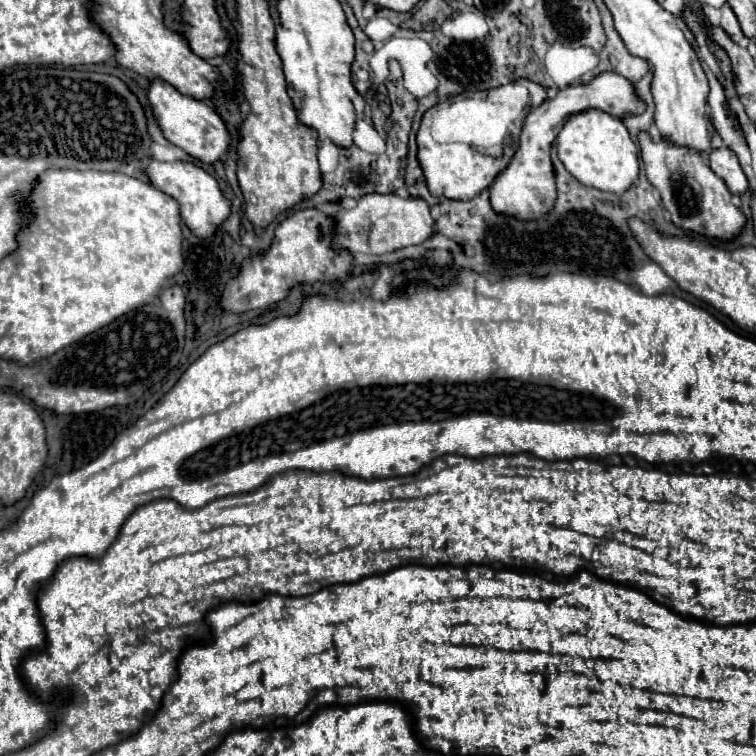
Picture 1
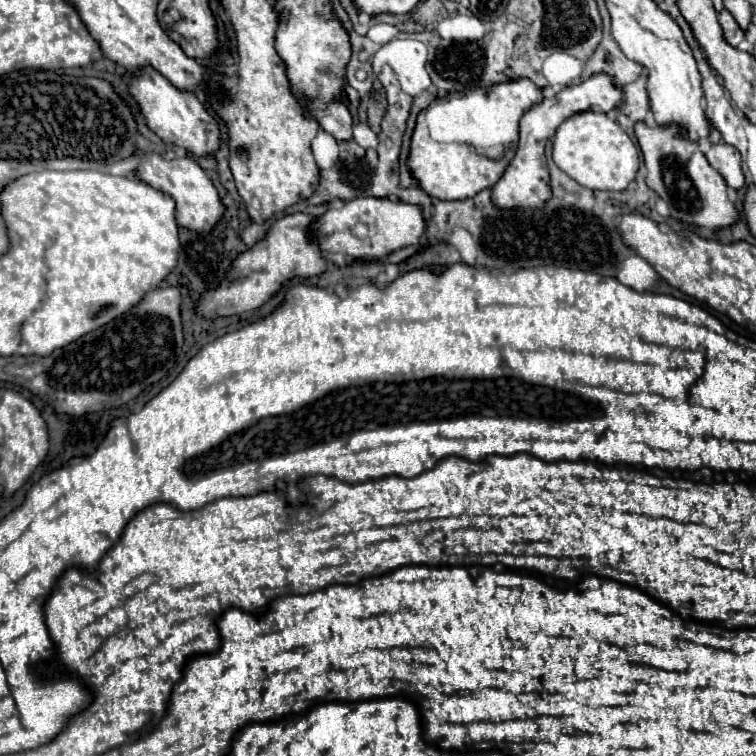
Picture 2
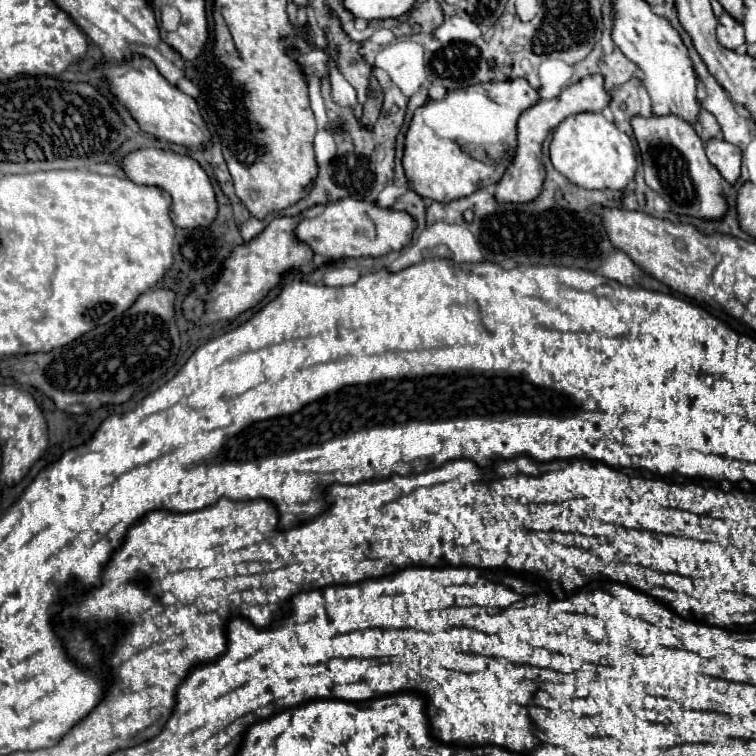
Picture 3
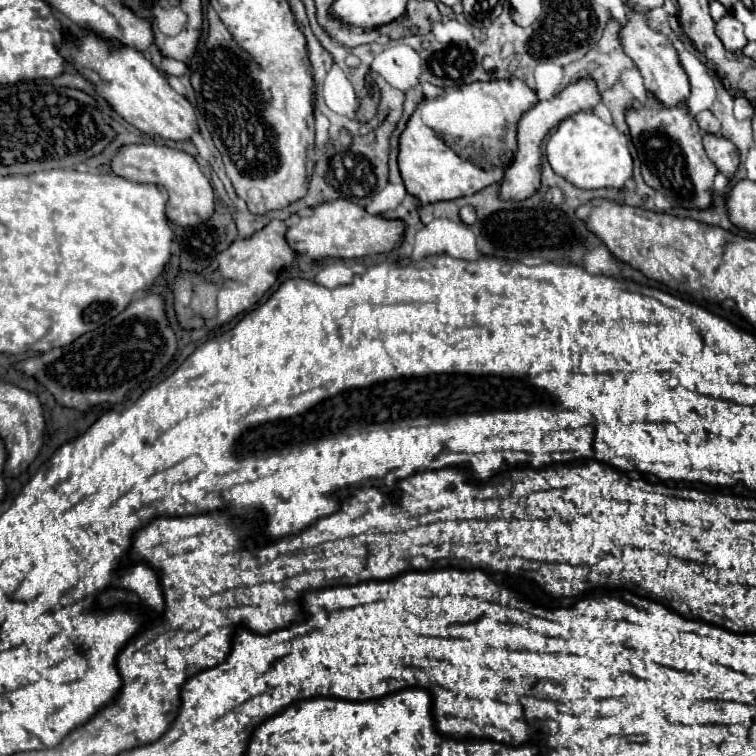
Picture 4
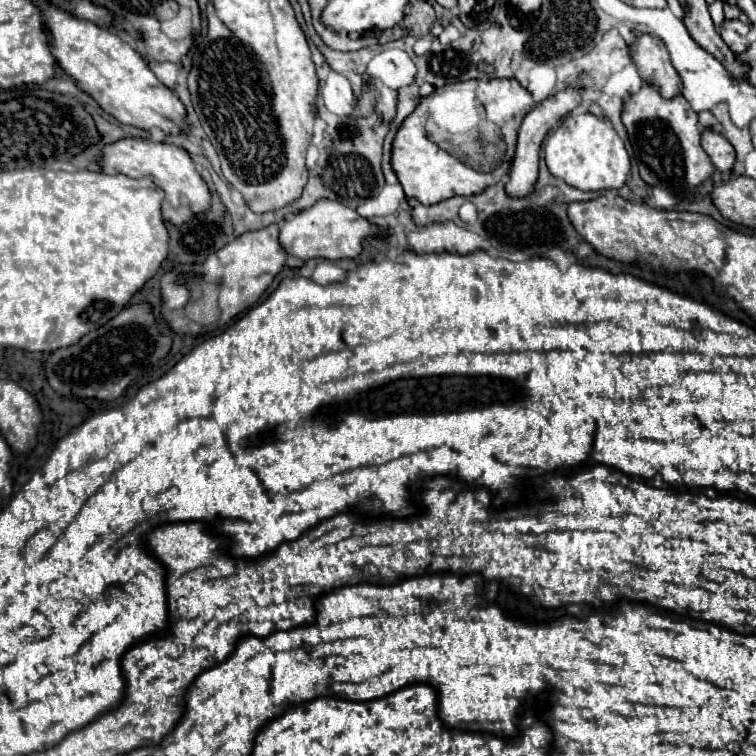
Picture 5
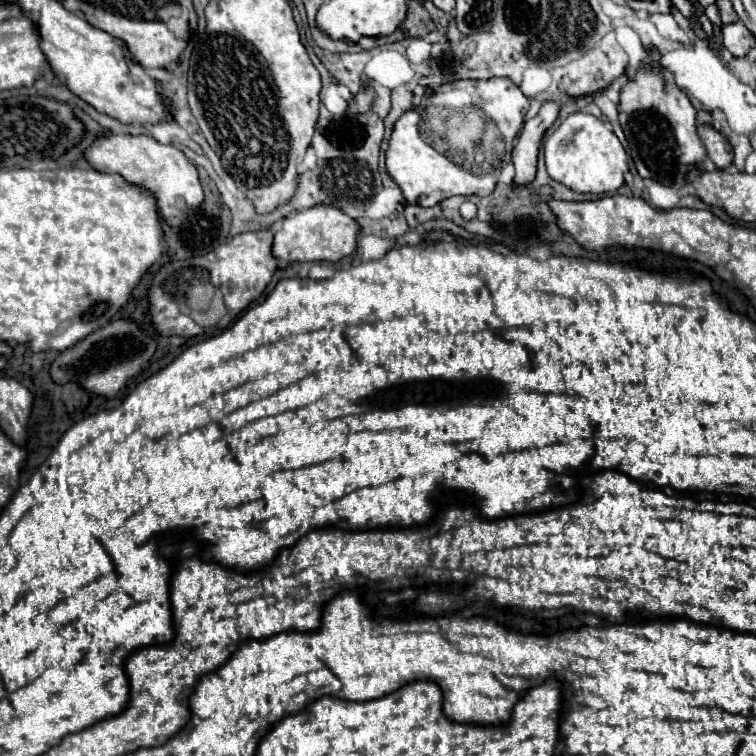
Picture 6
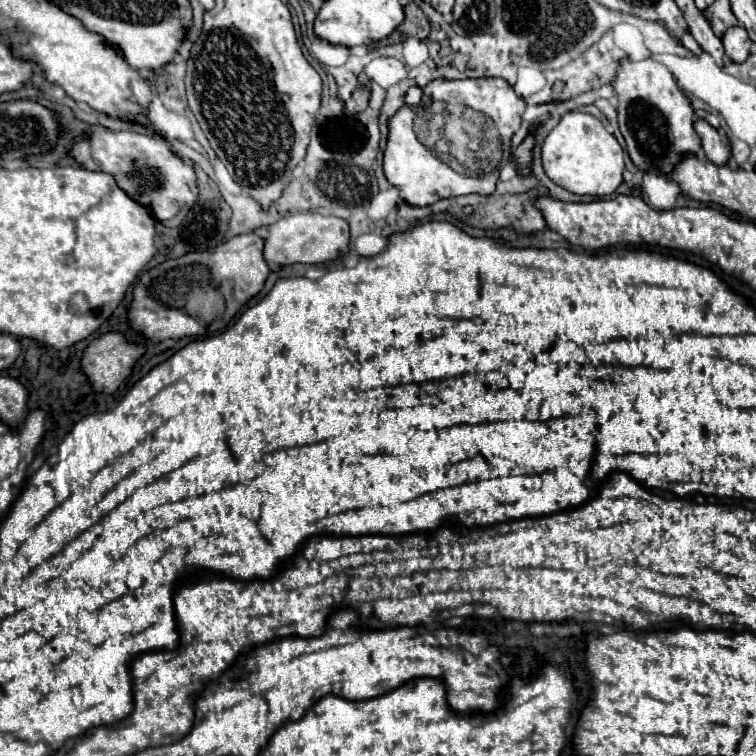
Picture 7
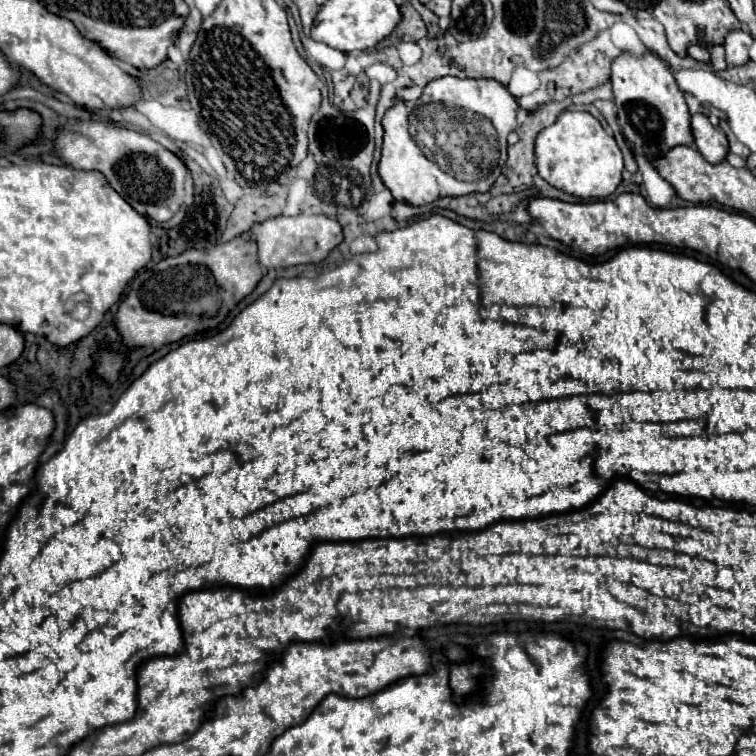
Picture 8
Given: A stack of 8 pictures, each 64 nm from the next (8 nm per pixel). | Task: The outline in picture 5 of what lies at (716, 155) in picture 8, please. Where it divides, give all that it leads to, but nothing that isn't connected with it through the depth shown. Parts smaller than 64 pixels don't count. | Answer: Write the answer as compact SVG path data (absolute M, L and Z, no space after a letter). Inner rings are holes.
M704 130L702 132L702 148L706 150L712 164L720 172L732 172L732 166L736 162L736 152L734 152L732 144L728 144L728 140L724 140L722 134L718 134L714 130Z

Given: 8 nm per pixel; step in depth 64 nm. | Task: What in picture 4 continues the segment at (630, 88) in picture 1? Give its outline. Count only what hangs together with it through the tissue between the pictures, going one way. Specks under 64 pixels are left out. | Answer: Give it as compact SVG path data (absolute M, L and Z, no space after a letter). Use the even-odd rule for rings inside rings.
M582 78L570 86L566 86L562 92L558 92L552 100L540 100L534 108L524 112L524 116L518 122L518 150L514 154L514 162L504 174L504 180L500 182L500 198L502 200L526 200L528 196L534 196L540 188L540 174L542 174L542 160L540 160L540 146L542 138L558 126L564 118L582 112L592 110L602 102L602 96L598 92L598 86L592 78Z

